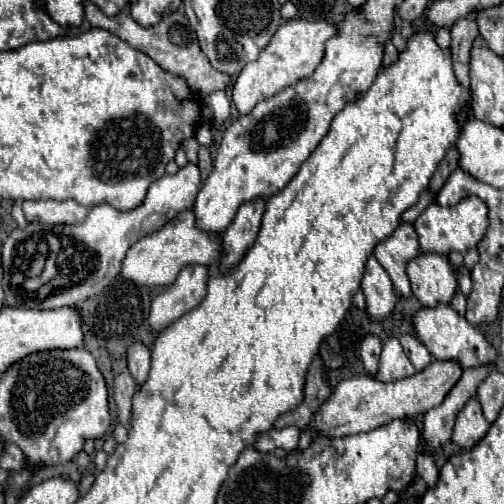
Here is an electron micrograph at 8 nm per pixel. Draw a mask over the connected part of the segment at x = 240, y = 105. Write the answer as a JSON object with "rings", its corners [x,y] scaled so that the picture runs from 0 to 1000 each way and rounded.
{"rings":[[[567,40],[563,48],[556,48],[540,79],[516,99],[512,119],[492,123],[460,171],[460,202],[472,214],[472,222],[492,226],[520,194],[540,194],[563,175],[587,167],[591,159],[619,151],[619,143],[643,115],[647,79],[659,75],[663,67],[667,67],[667,56],[647,40],[623,40],[623,44]]]}

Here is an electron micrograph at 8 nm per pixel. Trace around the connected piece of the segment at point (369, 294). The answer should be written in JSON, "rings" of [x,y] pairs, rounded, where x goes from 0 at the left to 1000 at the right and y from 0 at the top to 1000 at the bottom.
{"rings":[[[734,508],[726,520],[718,575],[726,587],[726,615],[742,635],[758,635],[782,615],[790,591],[786,575],[778,567],[770,540],[750,524],[742,508]]]}

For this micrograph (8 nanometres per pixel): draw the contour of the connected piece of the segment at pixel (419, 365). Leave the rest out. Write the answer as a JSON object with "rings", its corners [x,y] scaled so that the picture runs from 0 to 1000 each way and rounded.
{"rings":[[[798,663],[794,679],[798,679],[798,690],[802,690],[806,706],[813,710],[813,718],[821,722],[825,734],[841,734],[857,718],[853,694],[829,671],[821,671],[813,663]]]}

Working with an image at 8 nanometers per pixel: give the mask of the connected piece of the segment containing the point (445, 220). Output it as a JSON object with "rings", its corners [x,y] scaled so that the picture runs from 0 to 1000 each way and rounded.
{"rings":[[[929,389],[913,397],[905,409],[877,413],[869,405],[853,405],[821,440],[821,452],[833,468],[833,496],[837,500],[865,500],[865,504],[889,504],[897,496],[909,496],[925,504],[933,492],[944,492],[944,484],[960,472],[960,460],[968,452],[968,409],[948,389]]]}

